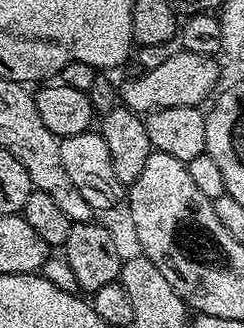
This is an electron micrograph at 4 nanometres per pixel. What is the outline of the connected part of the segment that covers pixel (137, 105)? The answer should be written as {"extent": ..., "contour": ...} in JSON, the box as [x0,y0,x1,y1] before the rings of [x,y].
{"extent":[121,50,221,114],"contour":[[[184,50],[174,51],[167,58],[167,62],[142,71],[140,73],[142,76],[137,76],[122,86],[121,96],[125,99],[122,100],[124,107],[138,114],[148,114],[156,112],[159,108],[171,106],[196,108],[204,105],[204,100],[208,101],[214,95],[213,87],[221,76],[221,68],[216,64],[217,62],[212,56],[191,54]]]}

